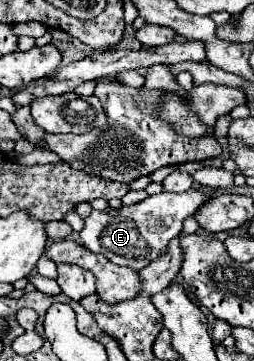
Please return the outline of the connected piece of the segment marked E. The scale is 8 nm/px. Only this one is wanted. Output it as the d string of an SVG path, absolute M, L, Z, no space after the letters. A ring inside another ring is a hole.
M189 189L187 193L159 193L159 195L151 195L145 201L137 203L137 205L125 205L121 209L107 209L107 211L93 211L89 219L85 219L85 229L79 233L83 239L83 245L93 251L93 253L103 253L109 261L113 261L115 265L123 265L123 267L131 267L135 271L145 269L151 261L159 259L163 253L167 253L169 249L169 241L173 237L177 237L183 229L183 221L191 215L195 215L195 211L199 209L199 205L203 205L207 201L207 197L203 195L203 191L193 191ZM141 239L147 241L147 245L141 245Z

